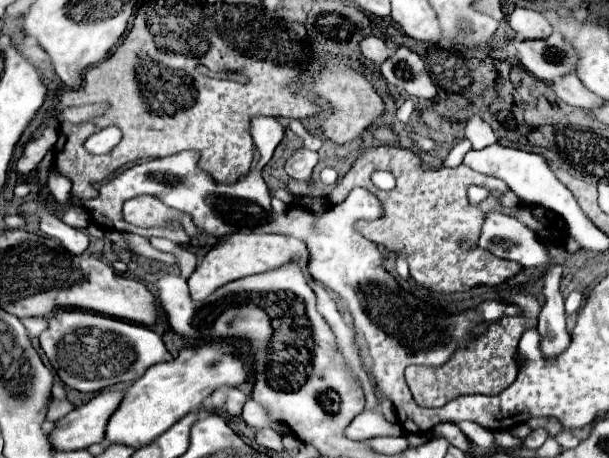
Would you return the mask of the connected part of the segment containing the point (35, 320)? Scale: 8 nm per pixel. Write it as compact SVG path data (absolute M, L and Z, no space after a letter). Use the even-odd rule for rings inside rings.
M28 317L28 319L24 319L22 323L24 323L30 339L38 337L38 335L48 327L48 319L46 319L46 317Z

